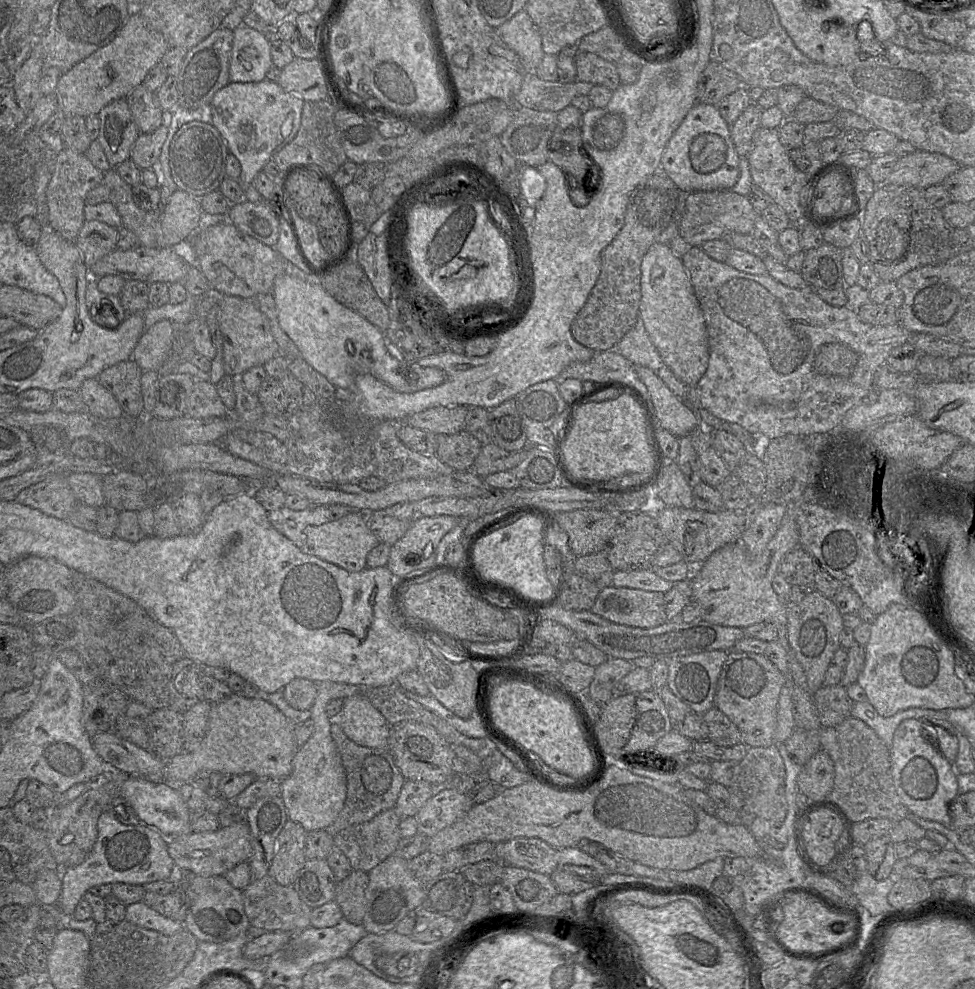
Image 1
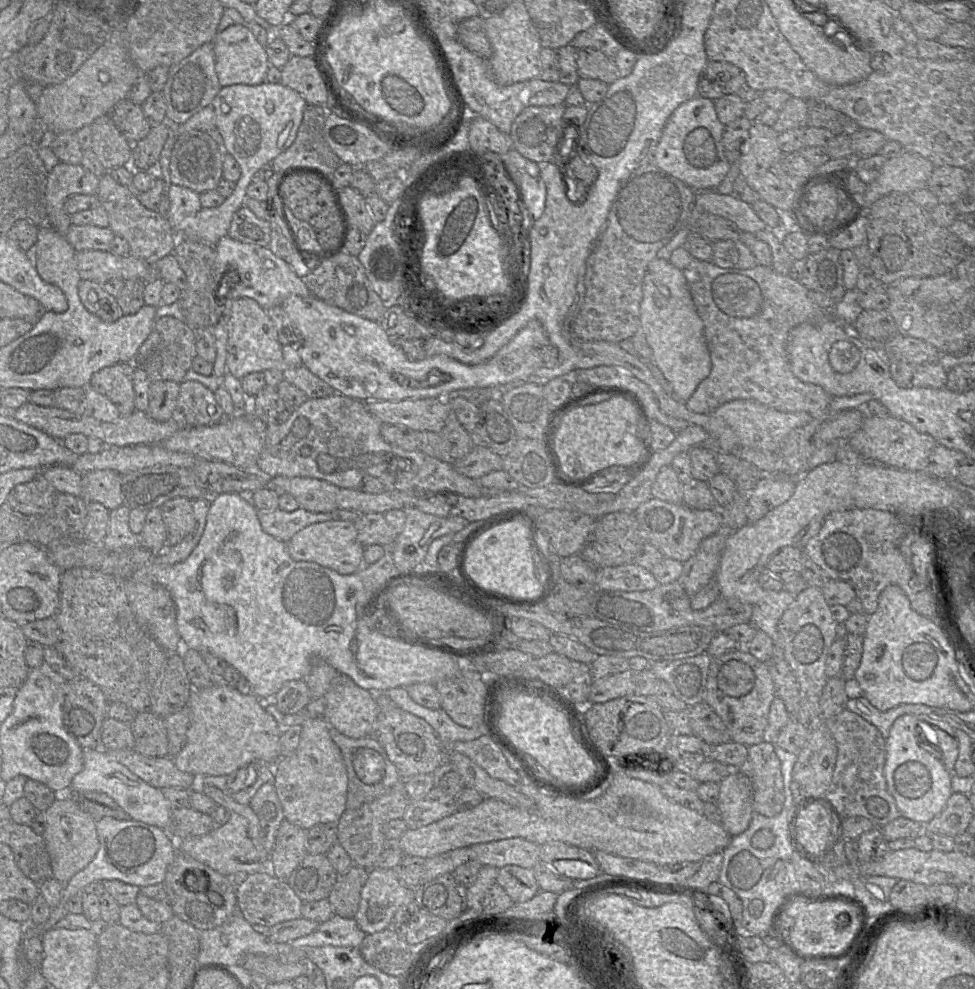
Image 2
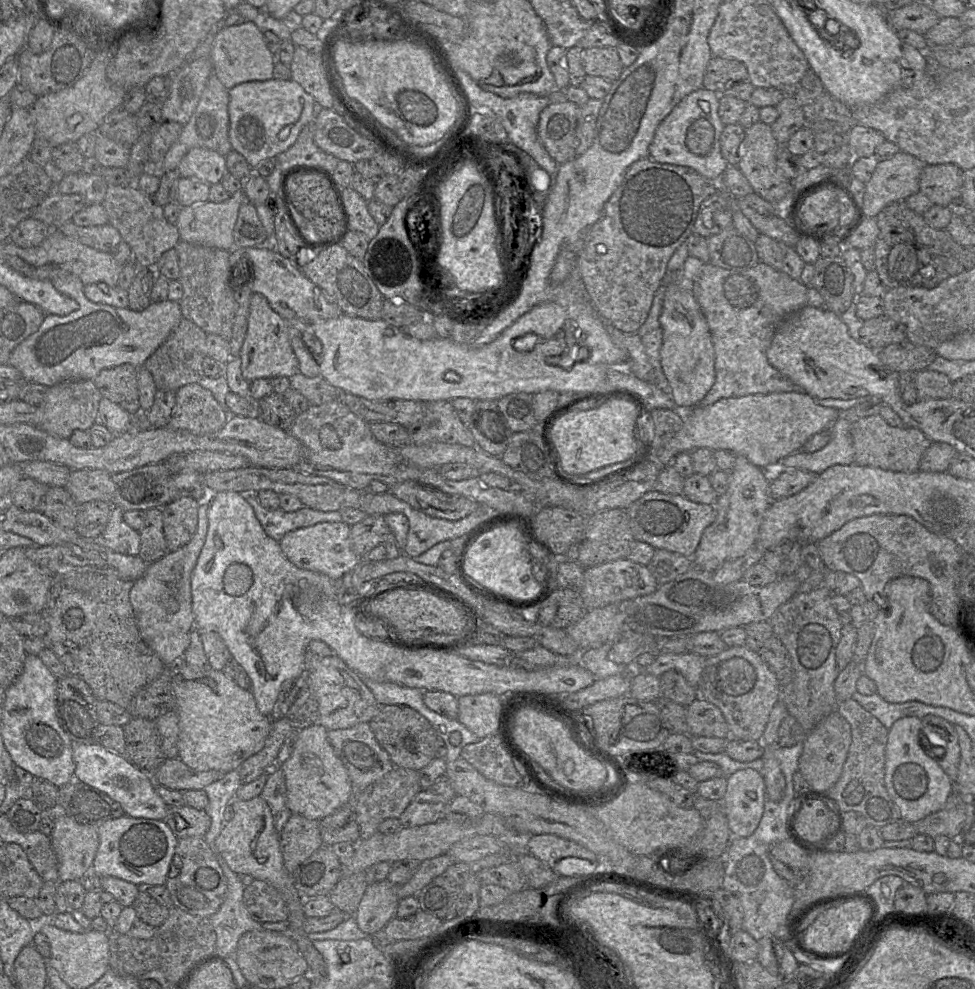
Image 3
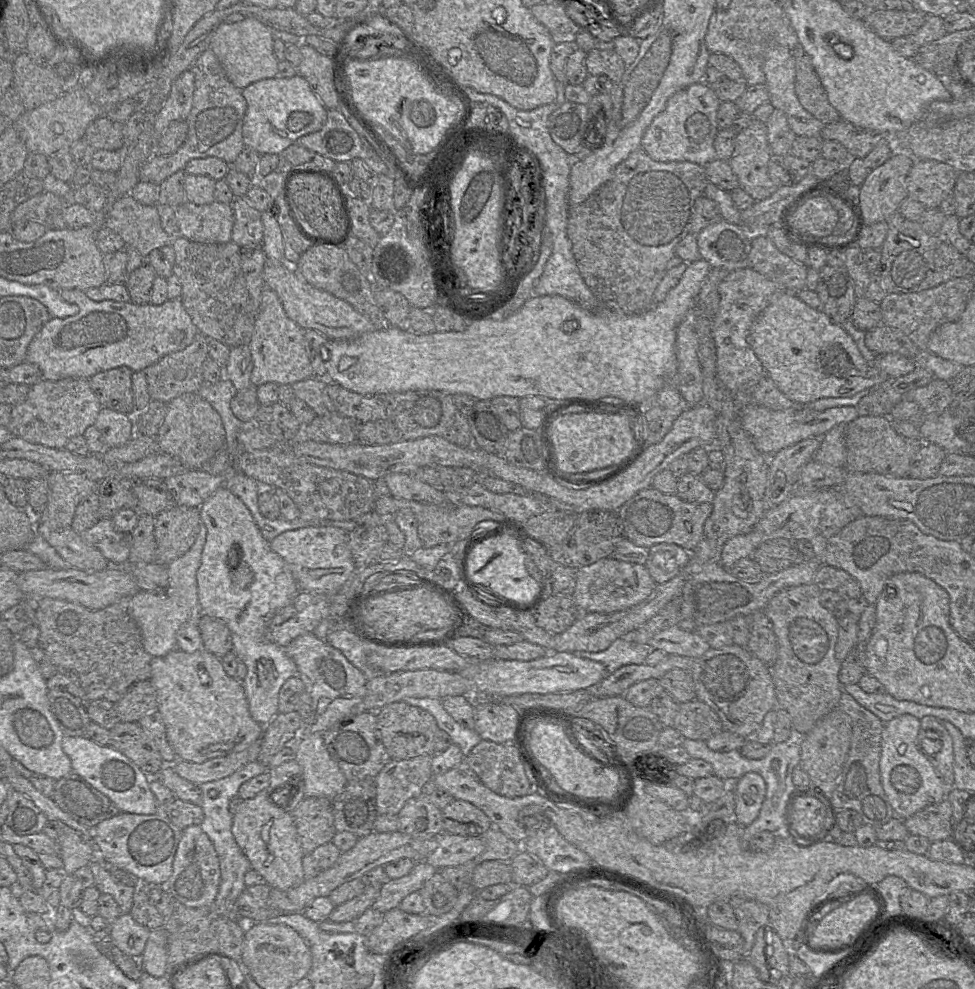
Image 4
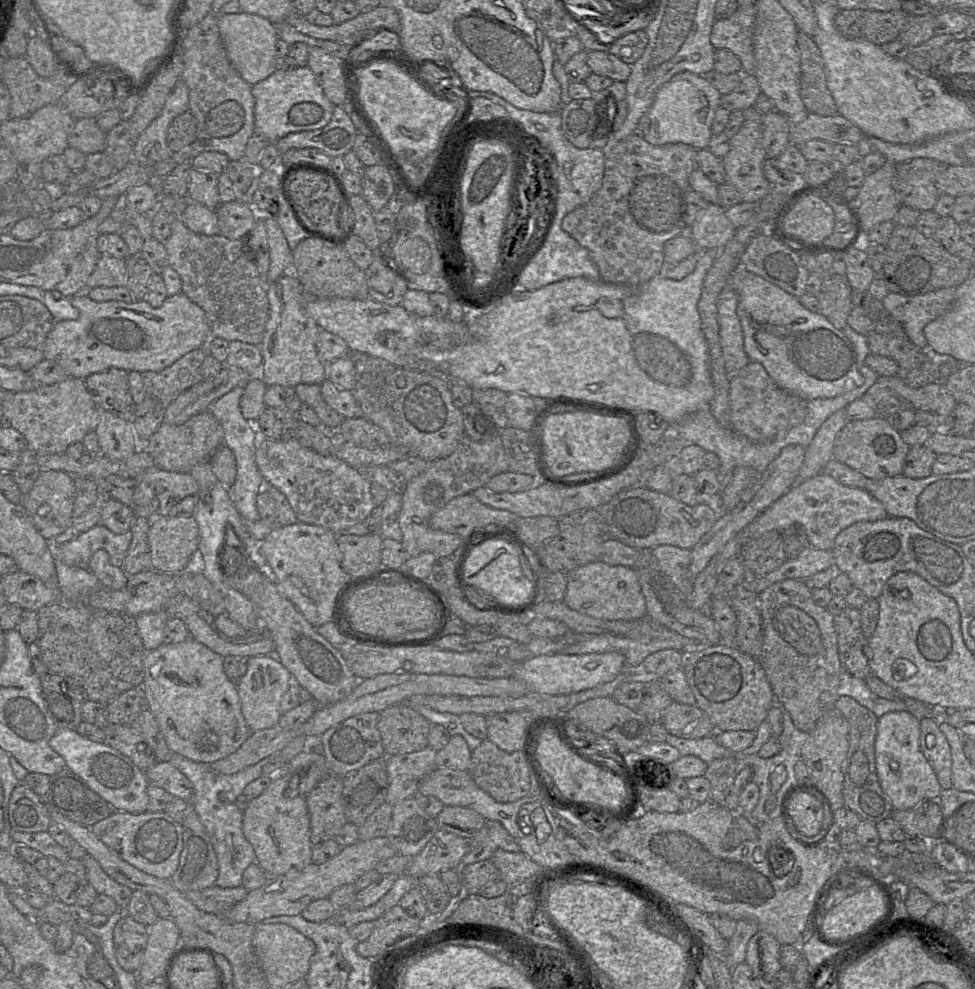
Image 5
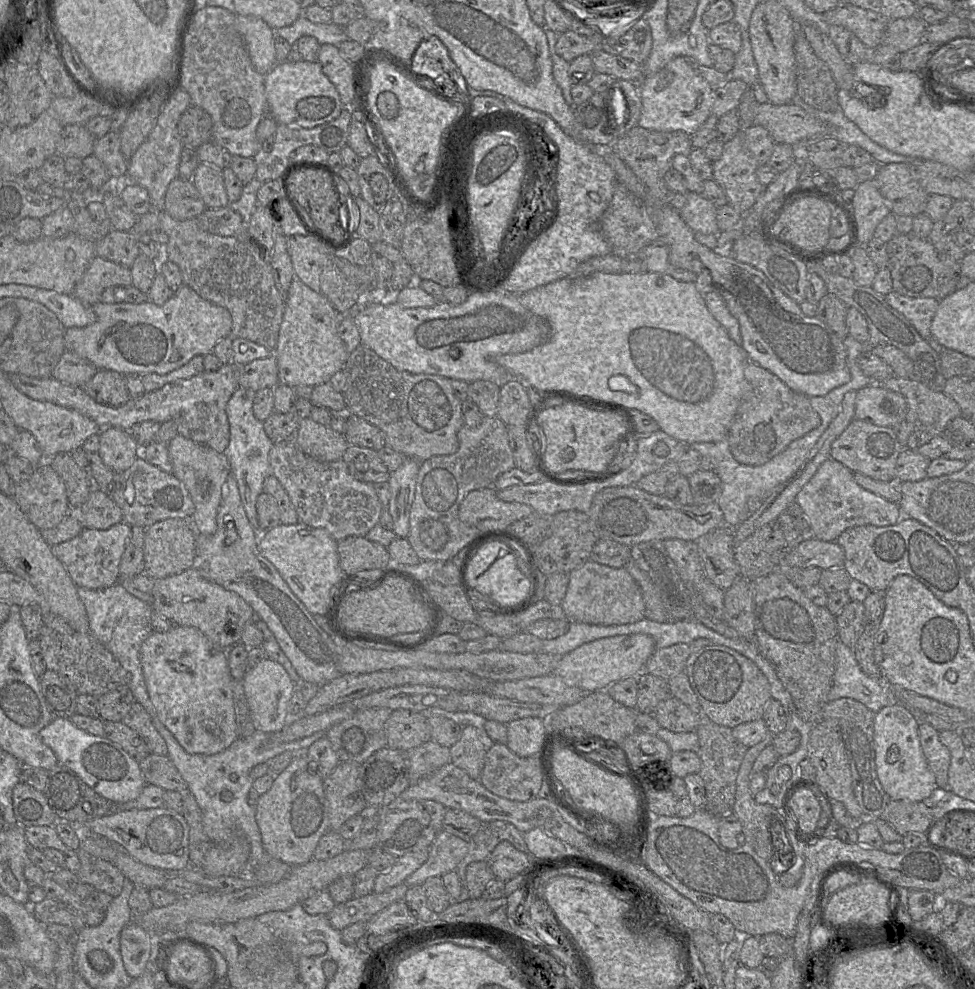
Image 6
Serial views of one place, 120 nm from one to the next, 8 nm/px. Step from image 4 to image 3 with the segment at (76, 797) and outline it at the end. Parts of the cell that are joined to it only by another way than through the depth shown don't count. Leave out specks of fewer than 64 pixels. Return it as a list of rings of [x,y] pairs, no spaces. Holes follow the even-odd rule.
[[[75,777],[58,787],[57,806],[76,822],[95,828],[125,815],[117,801]]]

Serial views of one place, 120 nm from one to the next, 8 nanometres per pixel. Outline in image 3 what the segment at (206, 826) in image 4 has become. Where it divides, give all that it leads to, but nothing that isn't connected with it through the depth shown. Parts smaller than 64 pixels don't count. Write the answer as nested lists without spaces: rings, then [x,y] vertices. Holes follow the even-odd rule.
[[[238,769],[224,773],[220,779],[203,788],[209,802],[205,809],[211,818],[211,825],[203,836],[206,843],[215,851],[214,842],[223,828],[223,811],[235,798],[242,781]],[[216,856],[227,881],[227,890],[218,911],[209,920],[216,934],[215,953],[231,958],[244,933],[264,929],[246,911],[243,903],[245,886],[240,875],[232,871],[221,856]]]

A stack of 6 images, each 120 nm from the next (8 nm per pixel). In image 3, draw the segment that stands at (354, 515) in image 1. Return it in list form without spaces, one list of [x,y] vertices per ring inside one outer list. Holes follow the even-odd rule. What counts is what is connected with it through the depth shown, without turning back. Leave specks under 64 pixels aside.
[[[320,522],[286,533],[279,541],[285,557],[296,567],[339,580],[359,562],[359,557],[350,547],[350,525],[340,522]]]

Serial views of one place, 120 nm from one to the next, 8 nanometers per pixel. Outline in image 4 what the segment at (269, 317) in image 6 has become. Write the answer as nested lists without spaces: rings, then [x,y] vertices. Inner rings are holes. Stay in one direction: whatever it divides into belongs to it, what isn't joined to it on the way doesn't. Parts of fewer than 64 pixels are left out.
[[[181,235],[175,236],[171,245],[175,252],[173,274],[178,277],[182,286],[180,300],[198,333],[207,339],[218,340],[230,348],[248,347],[254,331],[255,315],[241,268],[240,247],[232,241],[221,244],[199,243]]]

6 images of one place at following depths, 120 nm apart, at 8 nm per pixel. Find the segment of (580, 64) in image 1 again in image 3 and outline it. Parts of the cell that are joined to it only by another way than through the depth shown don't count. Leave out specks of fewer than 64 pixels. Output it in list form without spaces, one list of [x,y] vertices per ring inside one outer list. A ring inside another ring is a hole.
[[[617,47],[582,49],[581,59],[586,75],[602,77],[609,81],[617,80],[624,69]]]

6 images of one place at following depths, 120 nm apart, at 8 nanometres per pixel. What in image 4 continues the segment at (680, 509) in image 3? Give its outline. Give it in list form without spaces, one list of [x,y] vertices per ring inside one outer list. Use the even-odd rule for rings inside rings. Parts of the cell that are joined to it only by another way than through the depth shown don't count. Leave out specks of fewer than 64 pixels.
[[[648,487],[625,502],[616,514],[622,536],[633,544],[645,548],[661,543],[675,544],[691,553],[704,537],[704,524],[711,512],[711,503],[690,503],[677,495],[664,494]]]

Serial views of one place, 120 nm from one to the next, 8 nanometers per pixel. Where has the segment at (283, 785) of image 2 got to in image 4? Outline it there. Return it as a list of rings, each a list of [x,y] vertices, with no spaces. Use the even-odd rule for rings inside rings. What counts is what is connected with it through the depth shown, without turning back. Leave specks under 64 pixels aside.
[[[322,733],[300,734],[294,759],[302,768],[305,797],[333,799],[348,783],[330,756]]]

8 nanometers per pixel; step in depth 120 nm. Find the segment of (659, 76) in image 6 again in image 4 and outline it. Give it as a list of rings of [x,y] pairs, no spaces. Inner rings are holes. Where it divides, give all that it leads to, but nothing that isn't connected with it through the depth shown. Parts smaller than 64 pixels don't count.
[[[704,81],[678,91],[668,99],[663,111],[646,129],[641,148],[655,161],[688,161],[706,166],[716,159],[714,139],[719,131],[716,116],[720,104],[716,93]]]

